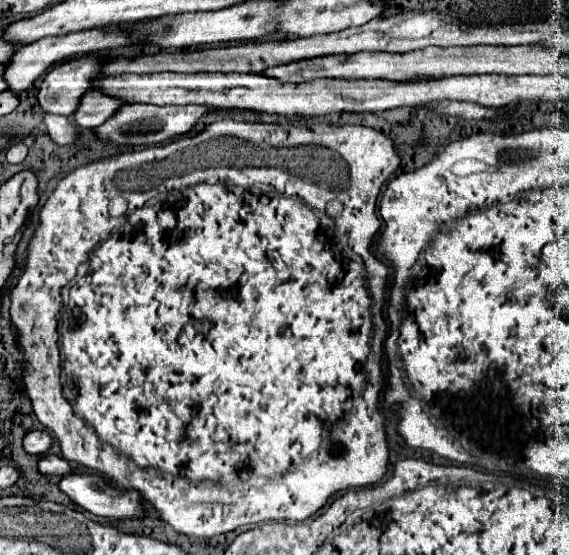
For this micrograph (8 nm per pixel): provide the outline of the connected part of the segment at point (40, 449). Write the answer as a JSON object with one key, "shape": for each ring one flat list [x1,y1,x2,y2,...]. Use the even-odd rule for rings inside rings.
{"shape":[[28,432,24,438,24,450,28,454,42,456,52,448,52,436,48,432]]}

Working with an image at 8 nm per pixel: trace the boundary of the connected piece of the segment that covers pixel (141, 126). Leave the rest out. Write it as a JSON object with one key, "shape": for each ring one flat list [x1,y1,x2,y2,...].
{"shape":[[126,104,106,124,96,128,98,136,116,144,160,144,174,136,188,134,204,114,212,112,212,106,148,106,148,104]]}

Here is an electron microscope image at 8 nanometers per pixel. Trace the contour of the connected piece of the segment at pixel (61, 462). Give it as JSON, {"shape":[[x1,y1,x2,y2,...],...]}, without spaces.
{"shape":[[42,456,38,468,42,474,58,474,58,476,66,476,72,472,72,466,60,456]]}

